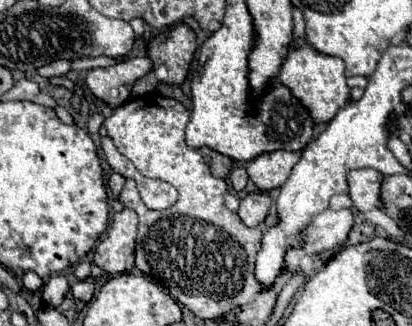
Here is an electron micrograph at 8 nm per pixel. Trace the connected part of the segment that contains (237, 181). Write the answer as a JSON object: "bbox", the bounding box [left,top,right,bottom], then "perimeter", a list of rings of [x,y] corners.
{"bbox":[230,166,248,192],"perimeter":[[[236,166],[236,168],[232,170],[232,174],[230,174],[230,184],[232,184],[232,188],[240,192],[240,190],[244,190],[246,182],[248,182],[248,174],[246,174],[246,170],[244,170],[242,166]]]}

